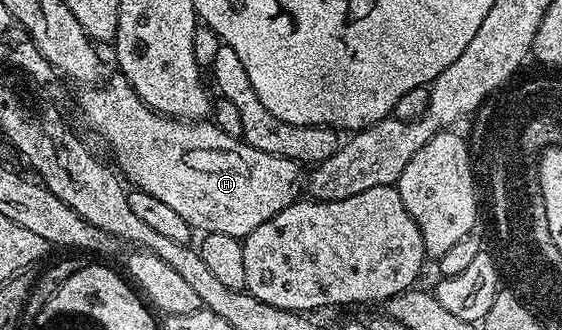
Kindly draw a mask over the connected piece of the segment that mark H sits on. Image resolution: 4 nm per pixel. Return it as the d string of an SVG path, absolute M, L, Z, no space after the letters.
M114 77L109 84L107 83L108 82L104 85L96 86L94 89L82 90L85 91L81 95L82 113L85 114L90 125L109 142L109 147L113 150L114 157L117 158L118 164L116 163L116 166L119 168L120 174L124 176L130 184L133 182L132 186L136 188L136 190L151 193L151 197L159 197L159 201L164 201L170 209L175 209L175 213L179 213L179 217L183 217L183 221L187 221L187 225L193 228L194 232L227 233L227 237L244 240L246 235L249 235L255 229L259 229L259 225L263 225L263 221L271 221L271 217L275 217L275 213L279 213L283 209L287 209L287 205L297 202L299 196L302 194L303 167L297 160L288 159L287 157L275 157L271 153L263 153L259 149L249 146L248 143L241 139L236 139L227 133L223 133L223 129L219 129L217 124L212 121L186 121L184 119L173 119L170 115L158 115L156 111L152 111L150 107L138 97L135 93L135 89L126 79Z

